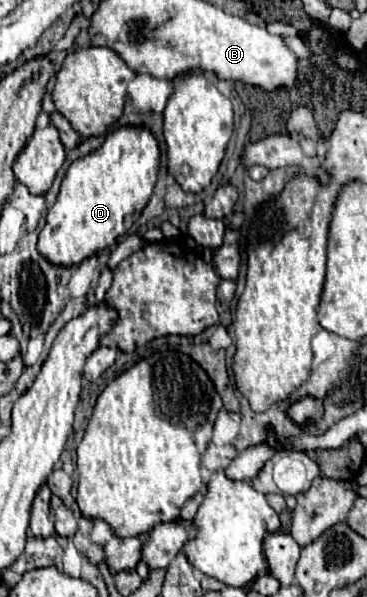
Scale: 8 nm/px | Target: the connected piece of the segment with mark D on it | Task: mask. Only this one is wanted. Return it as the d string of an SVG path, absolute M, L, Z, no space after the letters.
M119 126L107 134L101 148L77 158L61 184L55 206L39 234L39 252L59 266L79 264L117 242L147 206L159 172L159 142L147 126Z

